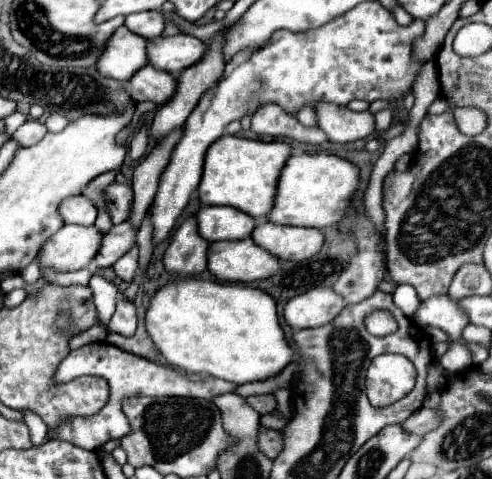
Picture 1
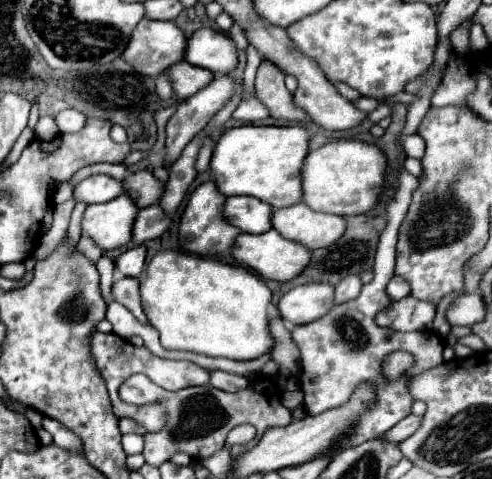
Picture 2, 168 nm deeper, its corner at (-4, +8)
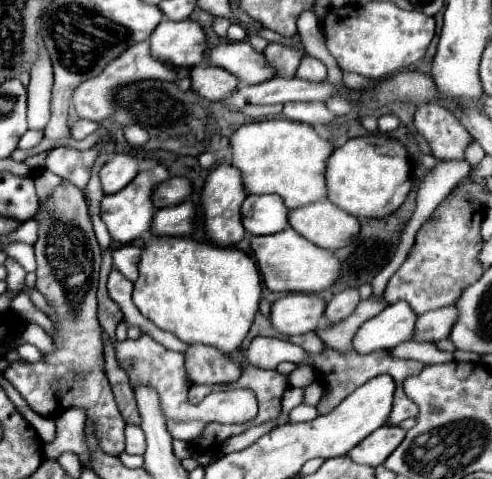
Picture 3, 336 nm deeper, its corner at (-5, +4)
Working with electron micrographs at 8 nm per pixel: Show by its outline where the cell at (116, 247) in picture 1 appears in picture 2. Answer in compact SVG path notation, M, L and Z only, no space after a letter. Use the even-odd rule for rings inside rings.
M158 204L142 208L132 226L132 244L144 244L148 240L162 236L168 230L170 222L172 220L162 212Z

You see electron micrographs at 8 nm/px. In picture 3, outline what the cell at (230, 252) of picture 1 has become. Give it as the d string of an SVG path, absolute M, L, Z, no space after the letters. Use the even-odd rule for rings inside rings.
M285 228L283 232L269 234L269 236L253 236L251 238L251 248L257 260L257 266L261 270L261 276L265 280L265 286L273 292L309 292L309 294L319 294L335 284L339 278L339 260L335 260L335 252L319 248L311 244L307 238L299 236L293 228Z

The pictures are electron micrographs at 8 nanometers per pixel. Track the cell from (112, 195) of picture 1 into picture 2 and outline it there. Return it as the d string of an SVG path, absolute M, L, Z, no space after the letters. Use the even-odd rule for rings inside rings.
M150 170L134 172L124 180L124 194L128 194L138 208L158 204L162 192L164 192L164 186L154 178Z

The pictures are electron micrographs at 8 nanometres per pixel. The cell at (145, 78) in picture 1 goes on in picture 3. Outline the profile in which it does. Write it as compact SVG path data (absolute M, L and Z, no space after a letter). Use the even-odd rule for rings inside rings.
M197 66L191 70L191 82L193 90L199 96L205 96L207 100L223 100L239 88L239 78L233 72L227 72L219 66Z

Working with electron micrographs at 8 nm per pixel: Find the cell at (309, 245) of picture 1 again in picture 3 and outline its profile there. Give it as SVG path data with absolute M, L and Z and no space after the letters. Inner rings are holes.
M319 200L293 210L289 214L289 226L313 244L327 250L343 248L343 244L349 244L349 240L357 236L361 228L355 216L337 208L329 200Z

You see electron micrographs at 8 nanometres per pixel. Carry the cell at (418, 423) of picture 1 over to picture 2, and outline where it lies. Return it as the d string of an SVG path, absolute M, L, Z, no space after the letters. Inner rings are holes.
M410 414L410 416L406 416L404 420L400 420L394 428L390 428L390 430L384 434L384 438L390 440L390 442L400 444L400 442L406 440L408 436L412 436L412 434L420 428L420 424L422 424L422 416Z

